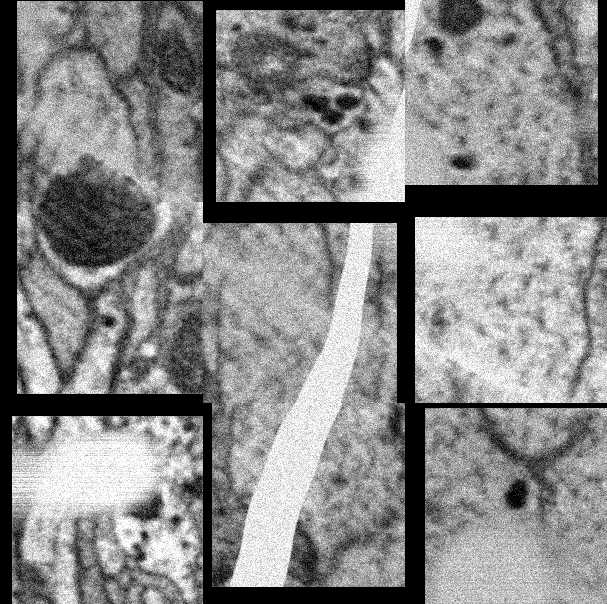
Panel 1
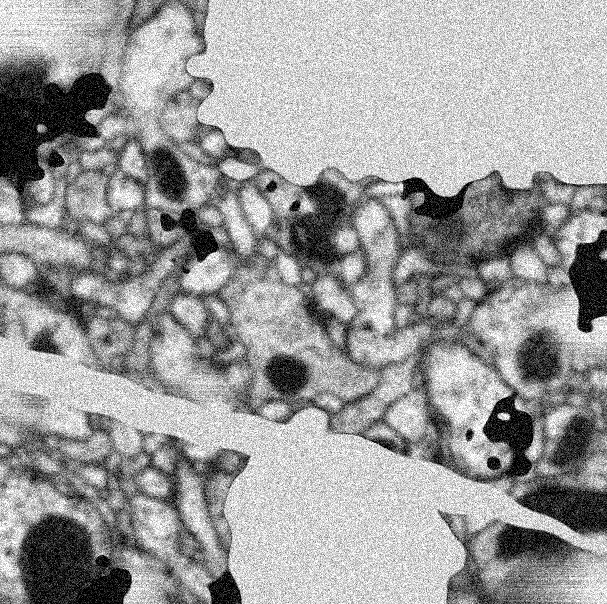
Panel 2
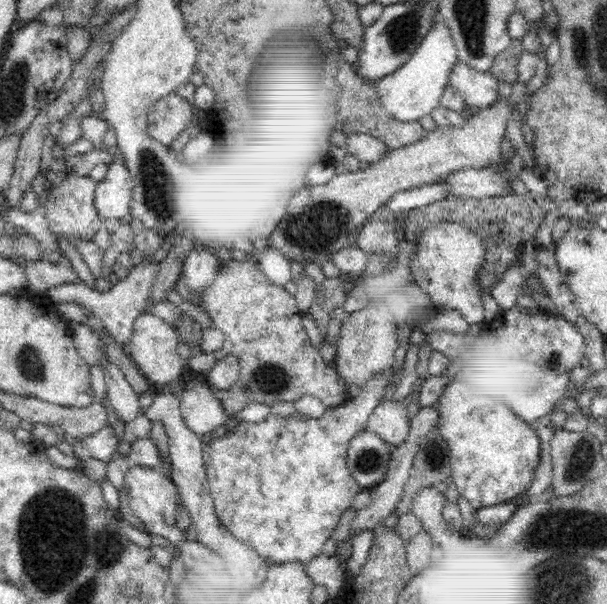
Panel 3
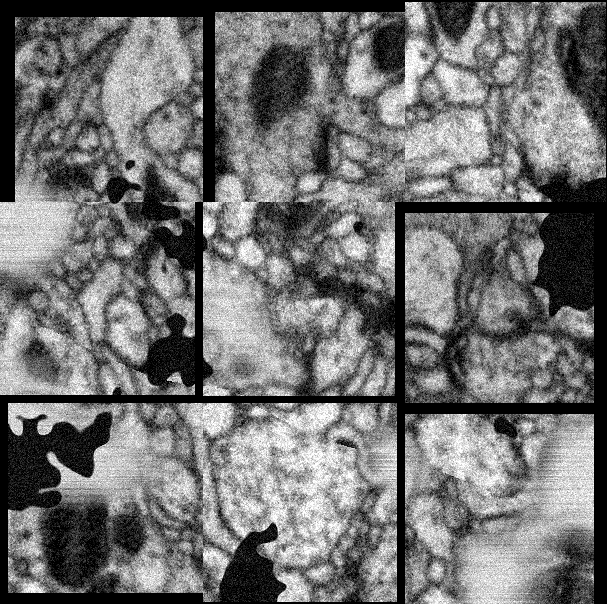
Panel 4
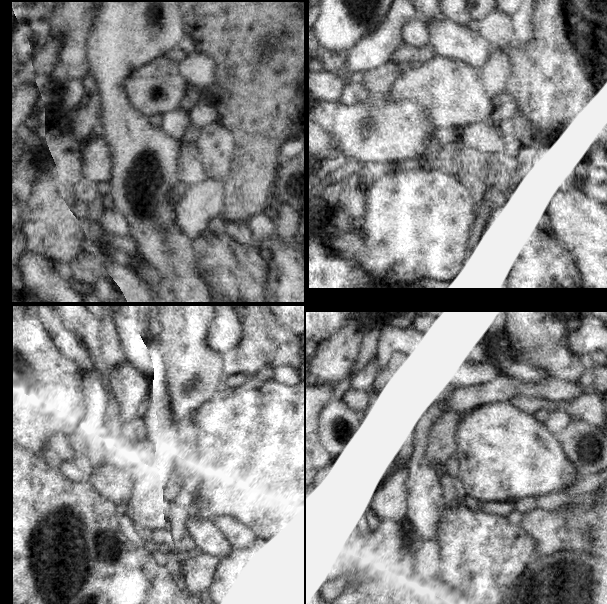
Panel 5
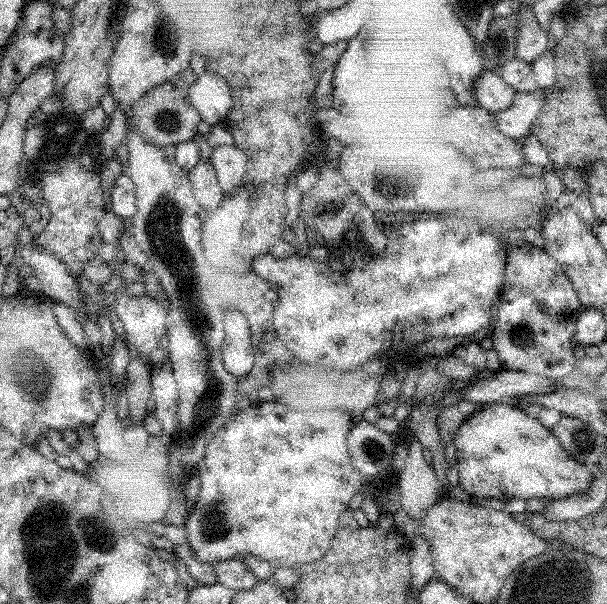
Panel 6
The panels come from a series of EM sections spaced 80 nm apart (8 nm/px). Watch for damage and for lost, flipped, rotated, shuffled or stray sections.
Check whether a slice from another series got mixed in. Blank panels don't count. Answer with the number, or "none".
1

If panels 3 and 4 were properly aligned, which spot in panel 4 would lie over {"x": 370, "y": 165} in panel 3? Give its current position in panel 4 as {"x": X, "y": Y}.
{"x": 366, "y": 173}

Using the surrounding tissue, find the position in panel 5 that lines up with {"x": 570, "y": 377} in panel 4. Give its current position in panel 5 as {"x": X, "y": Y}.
{"x": 606, "y": 371}

